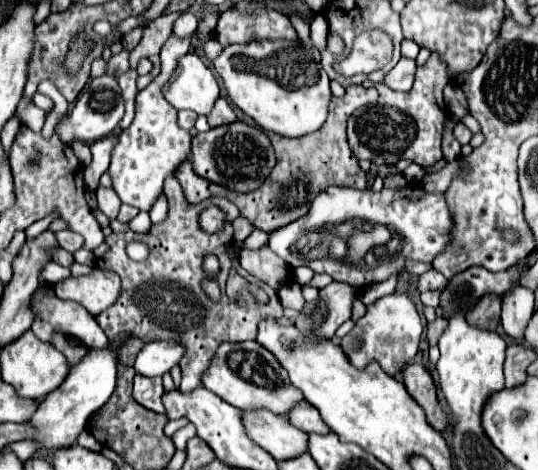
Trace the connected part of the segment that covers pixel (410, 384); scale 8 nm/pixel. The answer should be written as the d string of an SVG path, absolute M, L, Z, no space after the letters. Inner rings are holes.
M416 363L408 365L404 369L404 385L406 385L410 397L424 409L428 423L436 431L442 431L448 425L448 419L438 405L436 387L434 387L434 381L432 381L428 369L424 365L416 365Z

